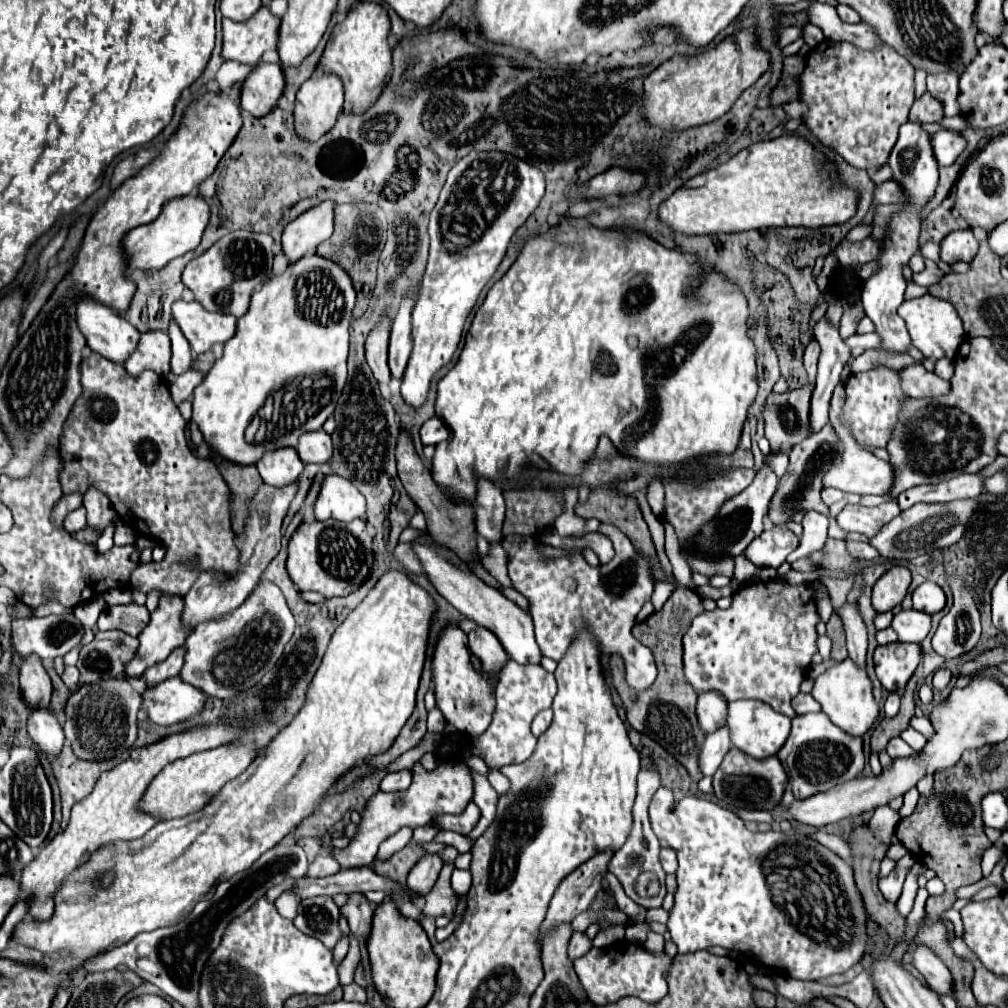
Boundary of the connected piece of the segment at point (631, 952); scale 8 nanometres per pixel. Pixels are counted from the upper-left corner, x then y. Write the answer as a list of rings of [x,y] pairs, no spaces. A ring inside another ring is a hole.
[[[620,941],[610,947],[592,947],[584,957],[574,959],[574,971],[594,1005],[616,1003],[620,997],[634,995],[648,1003],[656,1003],[668,993],[666,971],[670,971],[672,957],[666,951],[654,953],[644,945]]]

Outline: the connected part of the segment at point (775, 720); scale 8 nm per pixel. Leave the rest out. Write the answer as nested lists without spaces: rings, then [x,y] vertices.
[[[738,699],[728,703],[728,723],[730,727],[730,741],[736,749],[744,751],[754,759],[766,759],[780,751],[790,735],[790,717],[774,711],[768,703],[754,701],[754,699]]]

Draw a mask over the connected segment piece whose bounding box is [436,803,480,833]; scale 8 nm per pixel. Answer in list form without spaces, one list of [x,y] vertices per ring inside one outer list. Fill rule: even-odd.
[[[468,803],[468,807],[460,815],[444,815],[436,817],[442,829],[450,829],[456,833],[470,833],[480,819],[480,809],[476,803]]]

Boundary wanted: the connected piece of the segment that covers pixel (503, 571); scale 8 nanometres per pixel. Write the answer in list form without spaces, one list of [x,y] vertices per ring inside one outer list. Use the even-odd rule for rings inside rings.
[[[490,543],[490,551],[486,557],[482,557],[482,567],[490,571],[490,575],[502,585],[510,587],[510,577],[508,577],[508,555],[502,547],[502,543]]]

